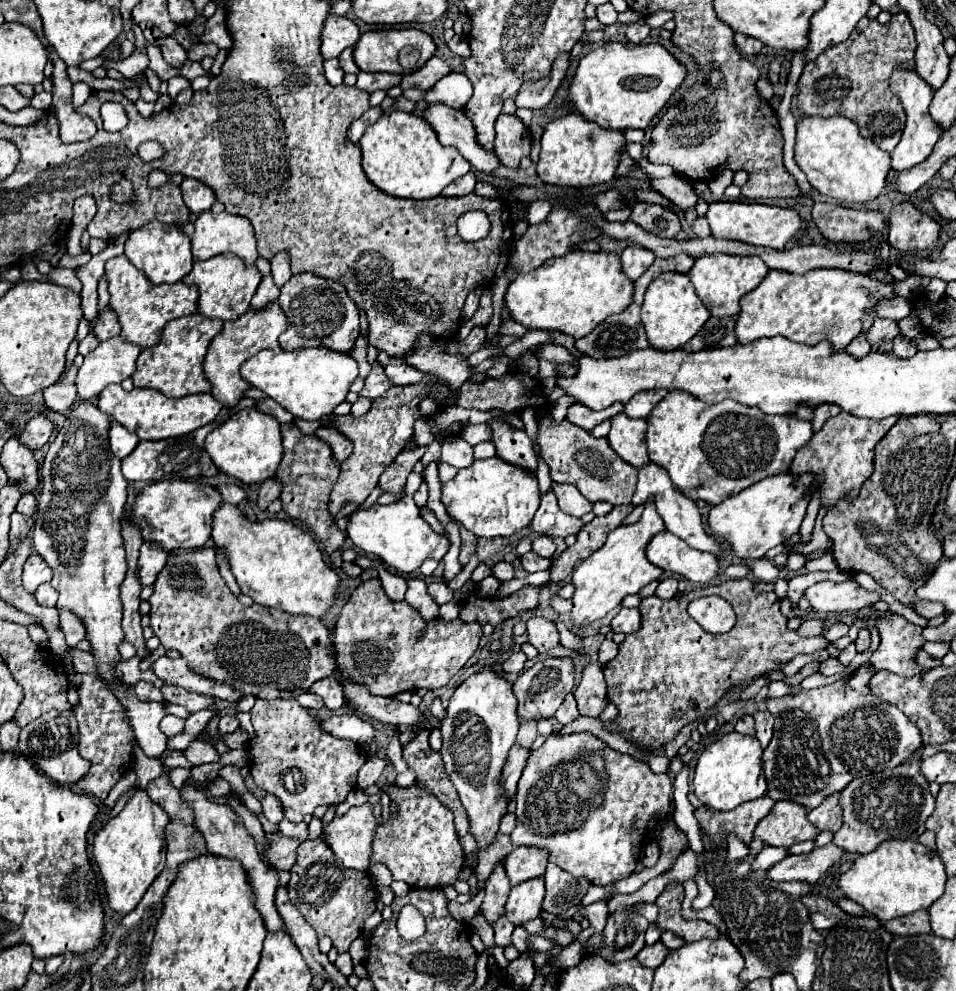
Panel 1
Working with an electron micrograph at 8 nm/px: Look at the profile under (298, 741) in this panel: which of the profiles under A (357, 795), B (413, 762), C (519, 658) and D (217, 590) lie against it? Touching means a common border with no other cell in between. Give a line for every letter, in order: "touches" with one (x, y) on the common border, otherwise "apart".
A: touches (347, 794)
B: apart
C: apart
D: touches (277, 699)

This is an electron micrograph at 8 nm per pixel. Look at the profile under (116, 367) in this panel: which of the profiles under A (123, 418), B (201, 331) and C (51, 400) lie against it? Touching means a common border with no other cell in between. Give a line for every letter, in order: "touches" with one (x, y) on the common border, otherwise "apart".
A: touches (106, 387)
B: touches (135, 363)
C: touches (75, 385)

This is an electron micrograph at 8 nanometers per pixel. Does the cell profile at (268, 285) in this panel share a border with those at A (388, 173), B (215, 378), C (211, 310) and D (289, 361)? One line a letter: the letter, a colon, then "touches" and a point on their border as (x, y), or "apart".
A: apart
B: touches (264, 308)
C: touches (254, 292)
D: apart

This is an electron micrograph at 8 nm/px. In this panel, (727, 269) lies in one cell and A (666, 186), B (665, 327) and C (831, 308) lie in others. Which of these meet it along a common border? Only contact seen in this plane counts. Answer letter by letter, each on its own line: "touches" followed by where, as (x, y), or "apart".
A: apart
B: touches (698, 295)
C: touches (750, 291)

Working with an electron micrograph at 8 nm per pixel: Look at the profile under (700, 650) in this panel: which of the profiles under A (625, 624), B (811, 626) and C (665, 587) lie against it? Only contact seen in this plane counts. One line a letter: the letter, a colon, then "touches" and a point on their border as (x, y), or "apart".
A: touches (640, 622)
B: touches (806, 636)
C: touches (662, 598)

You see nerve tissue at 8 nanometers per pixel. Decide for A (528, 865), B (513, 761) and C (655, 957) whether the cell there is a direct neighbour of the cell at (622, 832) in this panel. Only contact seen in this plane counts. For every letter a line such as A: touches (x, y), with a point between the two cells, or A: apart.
A: touches (536, 847)
B: touches (521, 775)
C: apart

